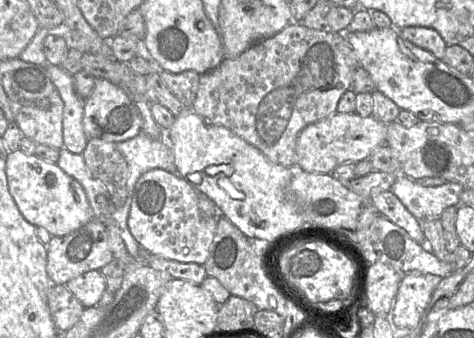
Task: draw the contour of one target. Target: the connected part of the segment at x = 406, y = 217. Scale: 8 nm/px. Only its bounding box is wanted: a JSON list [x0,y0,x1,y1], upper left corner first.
[371,190,425,243]

